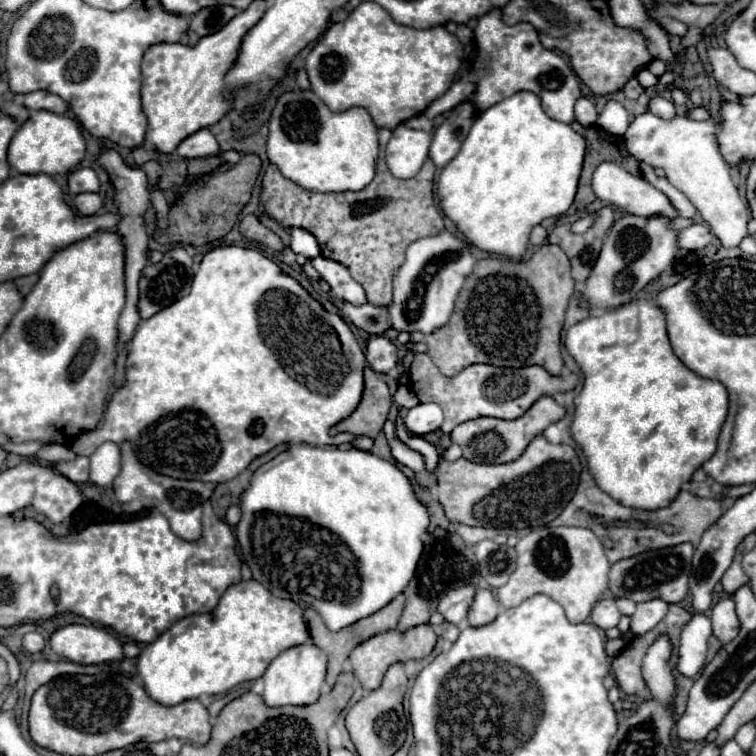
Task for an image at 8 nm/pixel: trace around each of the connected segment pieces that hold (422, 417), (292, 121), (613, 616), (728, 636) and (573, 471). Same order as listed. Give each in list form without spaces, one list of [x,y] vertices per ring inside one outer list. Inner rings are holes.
[[[418,404],[414,408],[408,410],[404,424],[410,432],[424,436],[428,432],[434,432],[440,428],[444,416],[442,416],[442,408],[438,404]]]
[[[288,92],[278,98],[278,104],[270,116],[268,136],[268,158],[276,164],[284,178],[296,182],[310,192],[356,192],[368,186],[374,178],[378,158],[378,128],[364,108],[350,108],[342,114],[334,114],[326,104],[312,92]]]
[[[606,598],[606,600],[600,600],[594,608],[592,608],[592,614],[590,614],[590,620],[602,628],[602,630],[608,630],[608,628],[614,628],[618,626],[618,620],[620,620],[620,610],[614,602],[614,598]]]
[[[724,598],[720,600],[714,608],[712,608],[712,630],[714,636],[722,642],[722,646],[730,644],[738,632],[740,632],[740,620],[736,616],[736,606],[732,598]]]
[[[536,436],[524,450],[524,454],[508,464],[472,464],[464,458],[456,462],[440,460],[436,468],[438,500],[444,506],[450,522],[488,528],[538,528],[550,524],[566,508],[566,502],[572,500],[578,486],[580,470],[582,466],[572,446],[550,444],[544,436]]]

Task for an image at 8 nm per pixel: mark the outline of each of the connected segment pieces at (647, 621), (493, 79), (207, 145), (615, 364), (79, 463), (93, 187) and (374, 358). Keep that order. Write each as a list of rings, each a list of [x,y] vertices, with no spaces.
[[[650,600],[650,602],[640,602],[636,606],[636,612],[632,616],[630,622],[630,632],[634,636],[646,634],[648,630],[652,630],[664,616],[666,616],[668,604],[664,600]]]
[[[494,9],[478,20],[478,36],[474,36],[476,42],[476,58],[468,66],[468,70],[452,84],[452,88],[434,100],[426,108],[428,118],[436,118],[438,114],[444,114],[458,106],[464,100],[472,100],[476,104],[478,112],[484,112],[484,108],[490,108],[492,104],[498,104],[500,100],[520,92],[536,92],[544,104],[544,112],[552,116],[558,122],[570,124],[574,120],[574,102],[580,98],[580,82],[570,68],[570,64],[558,56],[552,50],[546,50],[540,44],[536,28],[528,22],[520,22],[514,26],[506,26],[502,21],[502,10]]]
[[[198,130],[180,142],[180,146],[176,148],[176,154],[180,158],[202,158],[218,150],[220,148],[216,144],[216,138],[210,134],[210,130]]]
[[[634,300],[620,308],[606,310],[602,316],[590,316],[590,318],[574,324],[566,334],[564,346],[572,354],[572,358],[578,362],[580,370],[584,372],[584,388],[574,400],[576,412],[574,412],[574,422],[572,422],[570,430],[572,430],[572,438],[582,448],[582,452],[588,460],[588,472],[592,474],[596,486],[600,490],[604,490],[606,494],[610,494],[616,502],[620,502],[622,506],[628,506],[628,508],[638,508],[638,510],[666,508],[676,498],[676,492],[680,492],[680,486],[688,480],[692,480],[694,472],[716,452],[716,438],[718,438],[720,428],[728,414],[728,392],[726,392],[724,384],[694,374],[676,358],[676,354],[672,352],[672,346],[668,342],[668,336],[666,336],[664,314],[652,300]]]
[[[78,456],[74,462],[60,462],[60,472],[70,478],[76,484],[86,484],[88,482],[88,470],[90,470],[90,458]]]
[[[78,168],[68,176],[68,190],[72,194],[98,192],[98,188],[100,188],[100,182],[92,168]]]
[[[372,336],[366,348],[366,360],[376,372],[392,372],[398,366],[398,350],[386,336]]]

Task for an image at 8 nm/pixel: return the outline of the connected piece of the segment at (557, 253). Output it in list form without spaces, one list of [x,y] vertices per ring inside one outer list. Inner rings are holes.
[[[556,244],[542,246],[528,262],[484,258],[476,262],[472,274],[466,278],[450,322],[432,334],[412,332],[410,342],[424,342],[432,362],[448,378],[472,364],[506,368],[538,364],[552,376],[558,376],[564,366],[560,332],[572,292],[570,260]]]

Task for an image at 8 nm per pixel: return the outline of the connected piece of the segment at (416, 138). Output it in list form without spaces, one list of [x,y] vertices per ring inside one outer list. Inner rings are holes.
[[[400,124],[392,132],[392,138],[386,146],[386,164],[390,172],[400,180],[414,178],[420,172],[424,160],[428,158],[430,144],[432,144],[432,134],[422,130],[412,130]]]

